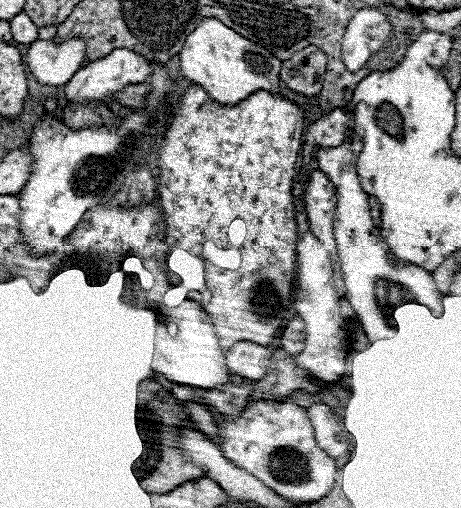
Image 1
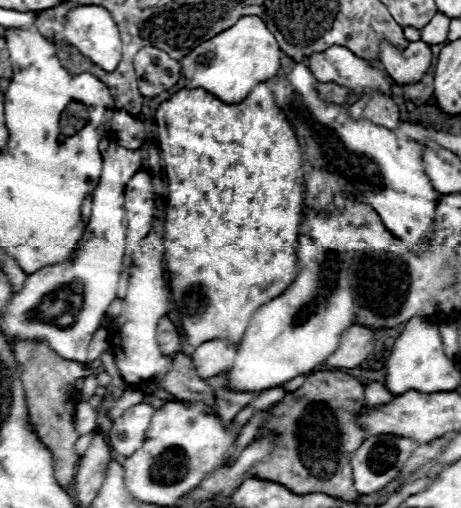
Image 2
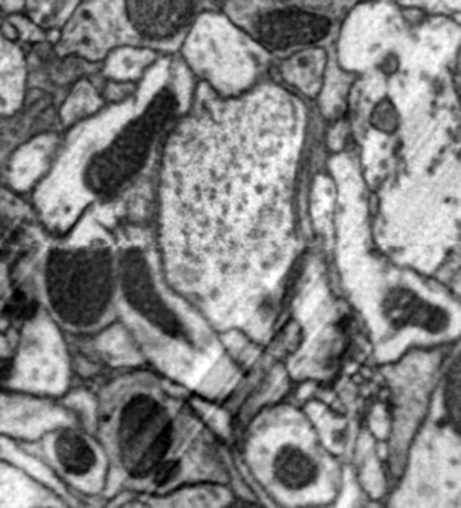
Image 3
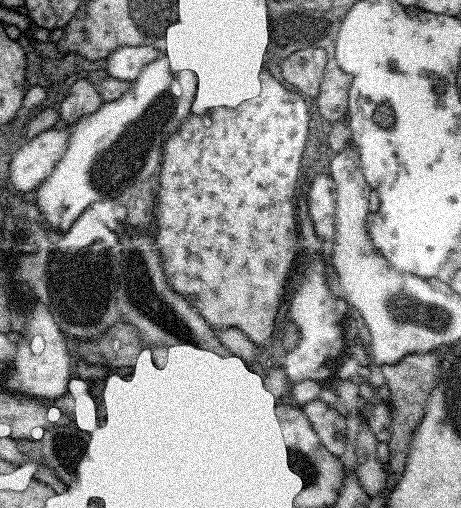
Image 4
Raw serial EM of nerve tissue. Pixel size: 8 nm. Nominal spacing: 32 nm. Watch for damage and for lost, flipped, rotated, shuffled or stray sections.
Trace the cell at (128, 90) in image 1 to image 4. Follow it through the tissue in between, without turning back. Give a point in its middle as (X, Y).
(111, 90)

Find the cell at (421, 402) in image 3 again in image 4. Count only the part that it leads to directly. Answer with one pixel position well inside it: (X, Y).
(416, 376)

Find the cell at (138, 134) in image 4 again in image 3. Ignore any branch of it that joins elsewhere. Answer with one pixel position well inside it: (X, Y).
(100, 157)

